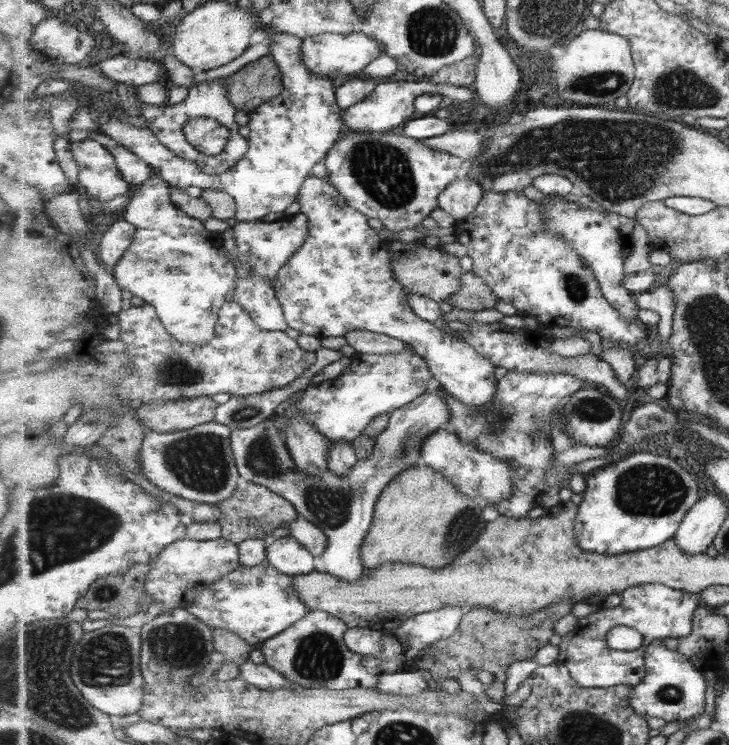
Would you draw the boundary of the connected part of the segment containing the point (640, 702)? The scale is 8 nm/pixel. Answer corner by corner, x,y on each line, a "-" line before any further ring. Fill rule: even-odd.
655,639
655,642
647,647
645,670
646,678
633,687
629,700
631,707
635,708
639,715
646,719
655,716
666,722
681,722
705,714
705,694
709,690
709,684
703,668
695,666
689,657
665,647
661,639

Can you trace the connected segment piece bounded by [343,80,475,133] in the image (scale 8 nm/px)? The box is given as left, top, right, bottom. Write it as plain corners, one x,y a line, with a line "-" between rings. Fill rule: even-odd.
393,81
393,82
381,82
377,84
375,92
351,106
351,108
345,108
345,114
343,114
343,123
346,124
345,130
347,131
361,131
366,133
372,132
389,132
393,128
397,129
397,126
403,126
405,122
410,122
411,118
418,114
415,108
415,99
423,94
439,94
444,95
445,98
449,98
452,101
458,102
473,102
475,100
475,90
471,90
471,87
455,86
443,83
432,83
431,81

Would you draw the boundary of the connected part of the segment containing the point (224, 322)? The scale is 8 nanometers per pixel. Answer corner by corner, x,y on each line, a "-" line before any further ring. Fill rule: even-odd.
234,299
219,310
215,338
200,347
175,339
162,324
156,308
148,303
120,310
117,316
119,338
127,346
123,352
135,364
131,375
114,384
114,394
123,401
140,399
149,404
223,393
232,396
262,394
286,388
317,362
315,351
303,350
297,340
285,332
259,329
243,304

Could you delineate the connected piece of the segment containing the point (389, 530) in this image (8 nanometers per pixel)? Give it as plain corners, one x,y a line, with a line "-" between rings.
426,464
407,468
377,500
374,523
363,541
363,564
368,571
395,562
423,564
427,568
449,566
486,530
488,522
483,518
482,507
476,499
459,492
443,472

